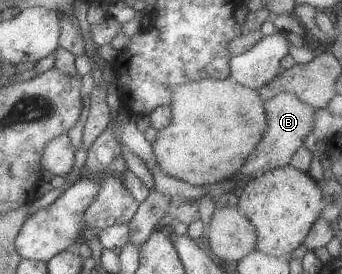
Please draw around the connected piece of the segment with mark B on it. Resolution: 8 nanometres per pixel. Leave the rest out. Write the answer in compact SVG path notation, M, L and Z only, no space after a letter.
M281 91L273 97L269 97L269 99L263 101L263 109L265 109L265 115L267 115L267 127L263 131L261 141L253 149L253 153L245 159L243 167L234 176L237 179L250 180L259 174L287 165L291 155L303 145L305 137L313 131L313 113L316 109L303 103L303 101L299 101L293 93Z

